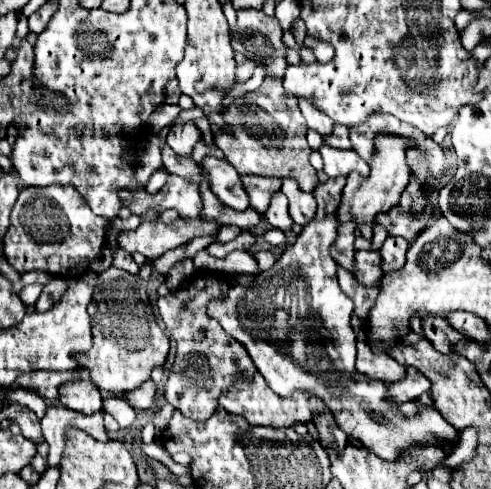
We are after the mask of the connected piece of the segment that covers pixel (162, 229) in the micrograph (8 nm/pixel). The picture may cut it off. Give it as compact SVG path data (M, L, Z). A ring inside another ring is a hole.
M176 220L172 224L164 222L142 222L136 230L120 232L116 242L126 252L140 252L148 260L160 258L164 252L182 246L198 236L216 234L218 224L208 220Z

